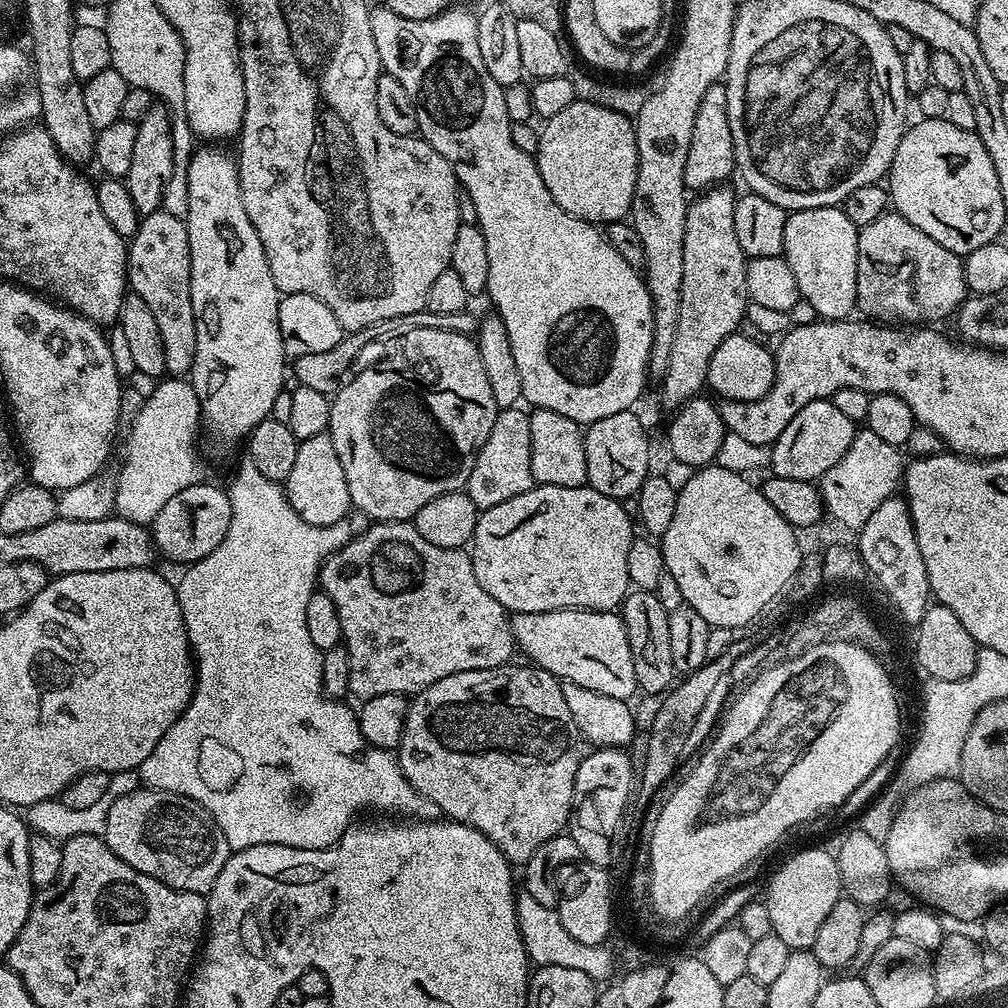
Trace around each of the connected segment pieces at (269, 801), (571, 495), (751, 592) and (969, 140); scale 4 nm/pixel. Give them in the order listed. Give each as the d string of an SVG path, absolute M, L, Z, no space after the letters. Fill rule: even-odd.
M258 482L254 486L254 494L252 498L252 510L250 522L236 522L233 523L232 528L226 534L226 538L222 538L222 542L218 548L215 548L210 554L206 554L206 558L202 558L198 563L185 567L183 569L184 577L181 578L180 584L175 585L176 597L180 603L182 610L182 618L186 626L186 634L188 635L188 647L194 657L194 667L196 669L196 686L192 690L192 700L186 706L186 710L174 722L174 726L170 726L170 730L166 730L166 734L162 734L162 738L158 742L158 746L154 746L154 750L150 750L150 758L146 758L146 762L142 762L139 766L140 783L143 787L152 788L156 792L169 792L175 796L185 796L188 800L193 800L194 803L200 804L208 811L214 818L214 822L222 830L222 834L226 838L229 849L239 850L241 848L249 848L250 846L262 846L263 844L277 844L278 846L294 846L302 850L318 850L319 848L331 848L342 838L342 834L347 832L352 827L356 816L363 808L377 808L380 812L397 812L397 817L400 818L415 818L417 820L430 820L437 815L438 809L428 801L425 796L418 794L418 790L414 790L414 786L410 786L410 782L406 778L406 774L402 774L400 769L399 759L387 748L373 748L366 747L364 739L362 738L362 730L360 729L360 722L355 711L352 712L347 708L347 703L339 700L329 700L324 695L322 690L322 662L323 655L318 646L314 646L314 642L310 638L309 632L306 630L306 602L310 602L312 593L317 591L318 581L320 578L320 568L324 565L328 557L333 556L342 546L346 546L348 541L352 539L354 533L347 519L334 522L330 526L310 526L310 522L306 522L294 509L290 506L288 501L287 491L279 484L270 484L267 482Z
M536 484L530 490L526 490L526 494L518 494L518 498L510 498L510 502L498 502L498 506L490 506L483 509L477 515L476 529L472 535L470 541L470 555L472 557L472 569L474 574L478 578L478 582L482 586L482 590L486 590L486 594L490 594L490 598L498 598L498 602L501 606L508 609L509 613L515 614L517 612L549 612L550 610L570 610L571 608L577 608L578 610L590 610L591 612L610 612L619 609L624 603L625 596L630 591L630 581L628 578L628 571L626 570L626 554L630 550L632 541L634 539L634 533L632 533L632 524L634 528L634 520L628 517L628 512L624 509L625 505L618 500L612 500L608 496L598 494L598 490L594 490L590 486L582 488L571 488L570 486L550 486L549 484Z
M719 466L695 469L690 482L677 491L674 519L662 538L664 567L674 582L678 582L685 605L698 610L714 628L739 630L750 622L785 581L793 577L802 555L802 548L796 541L797 529L786 522L786 518L766 502L763 491L748 480L751 479L747 475Z
M920 118L917 121L898 142L894 162L888 169L886 187L891 207L902 218L906 218L906 222L918 226L922 234L930 234L938 246L946 246L946 250L963 258L969 252L978 250L978 246L993 243L999 237L996 235L1004 228L1006 202L1002 198L1002 190L998 190L998 174L994 174L994 162L990 162L990 154L986 154L986 146L982 146L975 132L958 130L958 126L950 126L946 119Z

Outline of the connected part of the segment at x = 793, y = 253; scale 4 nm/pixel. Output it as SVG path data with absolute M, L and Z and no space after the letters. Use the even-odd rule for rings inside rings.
M843 207L807 208L801 212L793 212L786 222L786 238L782 253L787 260L790 270L794 270L794 279L798 282L803 303L809 304L820 320L846 320L857 311L856 307L856 278L860 274L858 262L859 231L846 218Z

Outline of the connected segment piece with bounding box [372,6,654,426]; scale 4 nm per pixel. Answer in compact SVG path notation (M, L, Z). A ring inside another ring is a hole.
M380 6L380 9L372 12L372 33L374 46L378 46L381 69L387 75L398 78L406 94L410 94L410 102L414 102L414 110L418 114L419 135L430 147L438 150L438 154L442 154L446 162L450 162L456 175L456 183L474 200L474 210L478 210L478 227L486 238L486 254L490 261L490 278L486 296L492 299L492 304L496 307L493 308L495 315L499 316L506 326L506 338L510 338L510 350L514 350L514 366L518 366L518 374L522 378L523 399L529 400L533 409L554 410L554 414L562 414L581 426L593 424L602 418L610 418L610 414L629 411L633 407L632 403L643 394L644 383L649 383L650 380L648 359L652 349L654 310L647 283L643 275L632 268L630 262L626 262L626 258L622 258L615 243L609 237L607 240L600 233L603 231L597 225L578 219L574 214L562 210L558 202L554 202L550 190L546 190L546 182L542 182L542 174L538 170L535 159L518 150L518 146L514 146L513 122L506 114L504 89L498 82L494 82L494 78L490 78L490 73L486 71L486 66L482 62L482 50L478 50L476 16L468 13L464 8L448 6L429 20L407 20L398 18L398 14L391 12L387 6Z

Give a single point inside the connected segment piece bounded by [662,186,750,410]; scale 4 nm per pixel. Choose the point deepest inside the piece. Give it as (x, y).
(714, 297)

